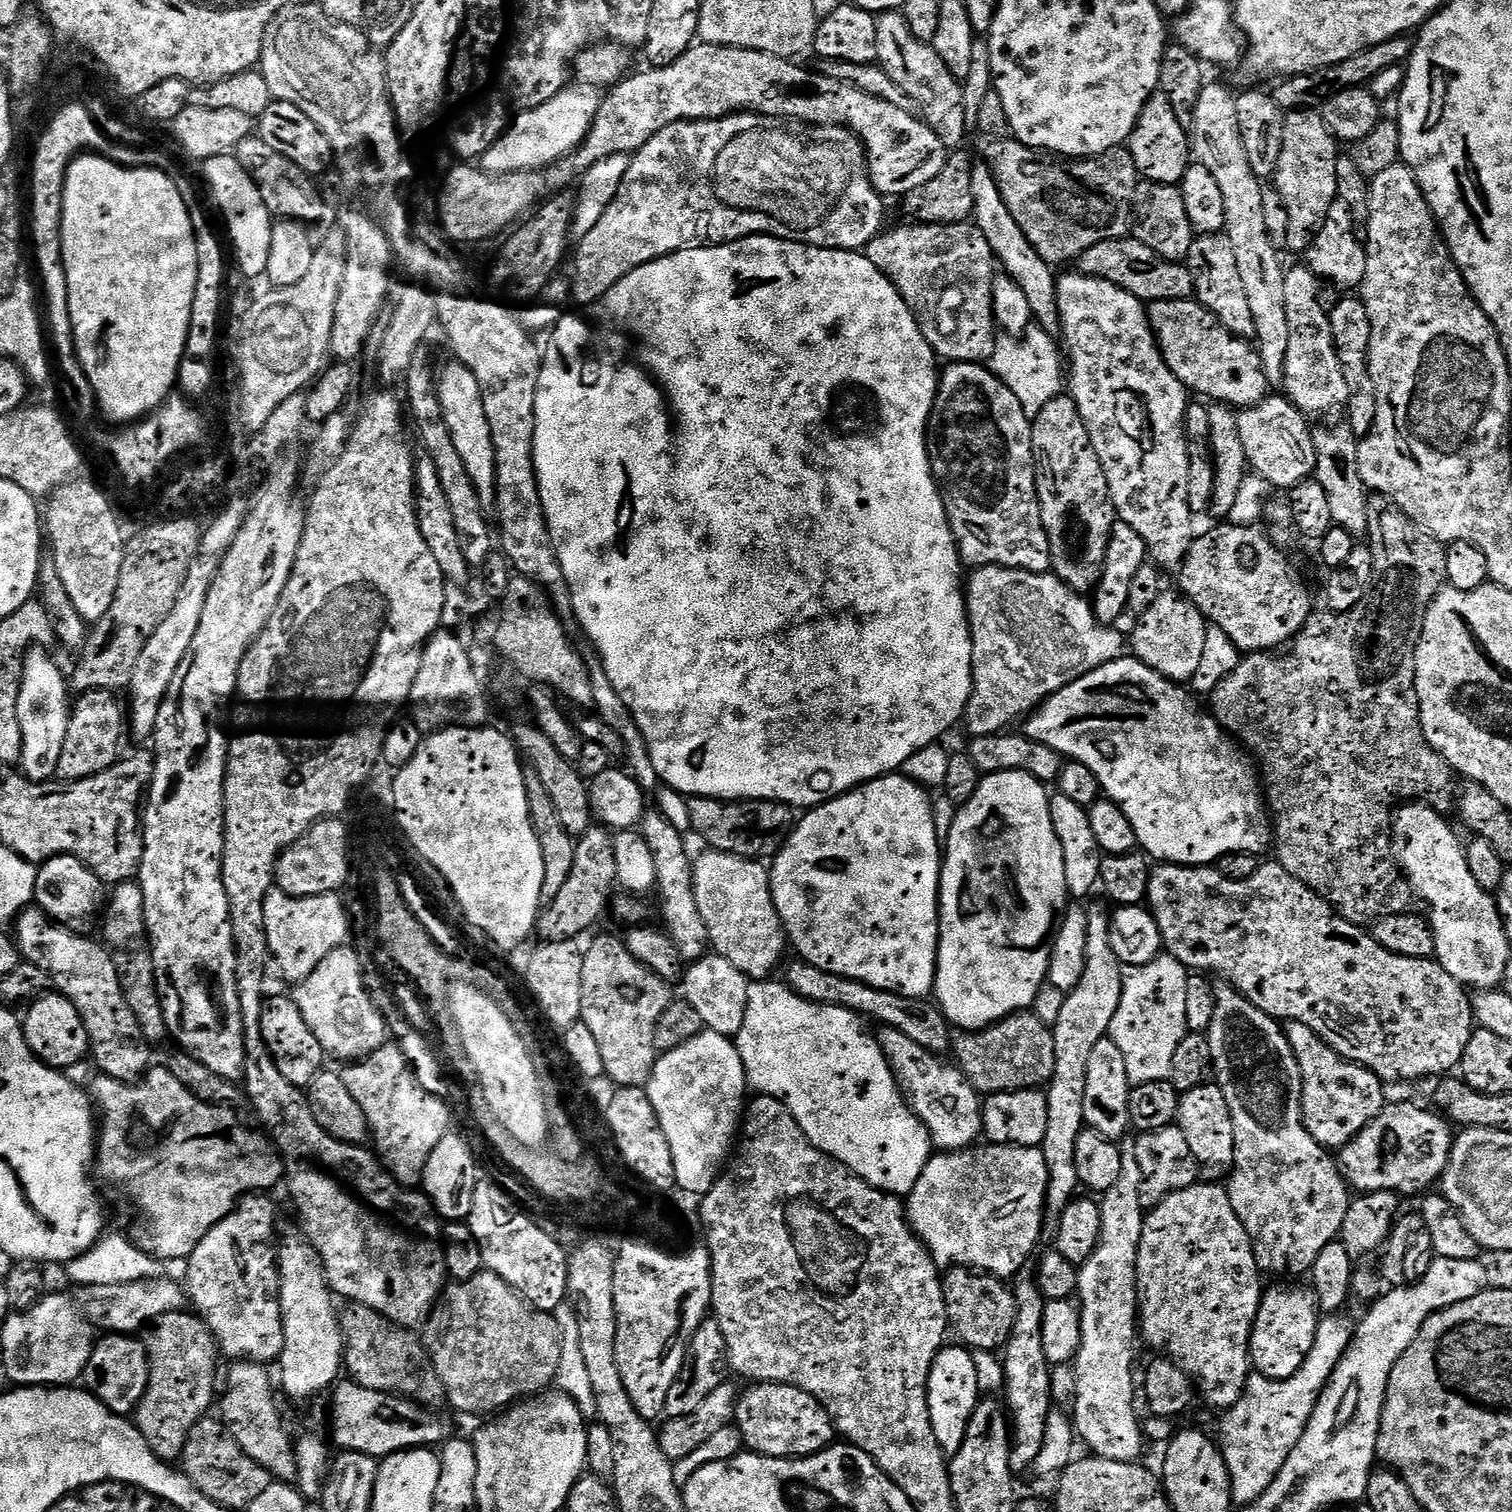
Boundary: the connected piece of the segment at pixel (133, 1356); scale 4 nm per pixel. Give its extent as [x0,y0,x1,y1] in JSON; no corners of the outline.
[82,1334,148,1417]

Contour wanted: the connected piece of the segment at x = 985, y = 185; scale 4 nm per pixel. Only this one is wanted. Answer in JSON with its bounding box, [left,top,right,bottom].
[970,164,1060,334]

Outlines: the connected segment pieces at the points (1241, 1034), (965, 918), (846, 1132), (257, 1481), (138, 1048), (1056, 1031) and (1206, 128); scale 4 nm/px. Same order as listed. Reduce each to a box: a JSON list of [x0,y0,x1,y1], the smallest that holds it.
[[1206,987,1350,1276],[934,772,1070,1030],[734,982,934,1197],[179,1419,274,1510],[14,906,150,1082],[1042,904,1124,1221],[1190,83,1288,385]]

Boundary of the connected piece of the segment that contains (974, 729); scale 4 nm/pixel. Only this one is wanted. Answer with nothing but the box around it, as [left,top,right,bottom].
[962,564,1125,736]

